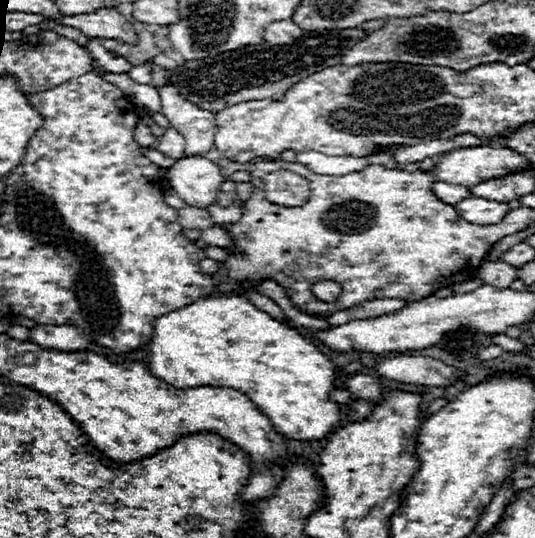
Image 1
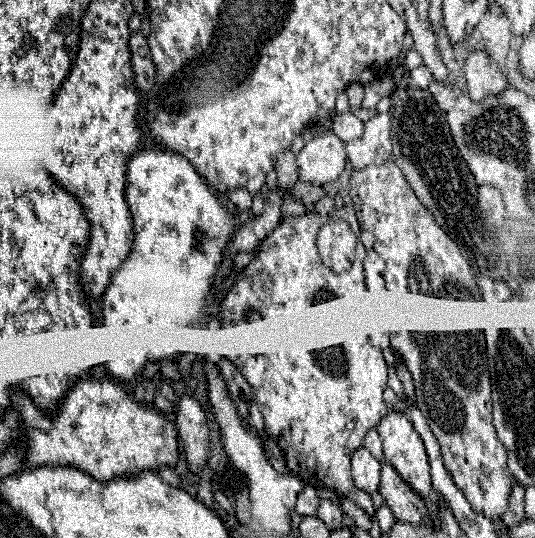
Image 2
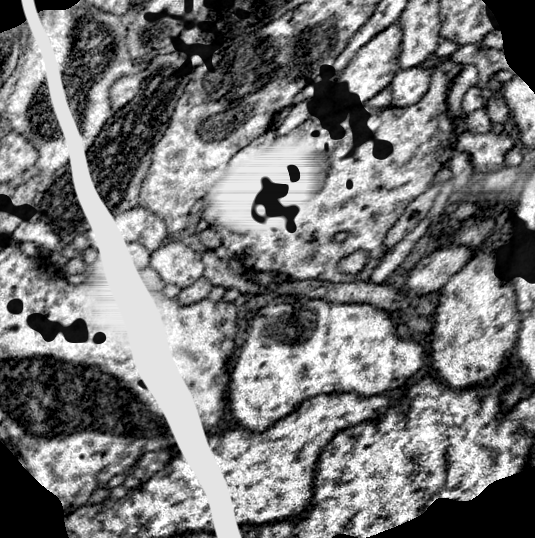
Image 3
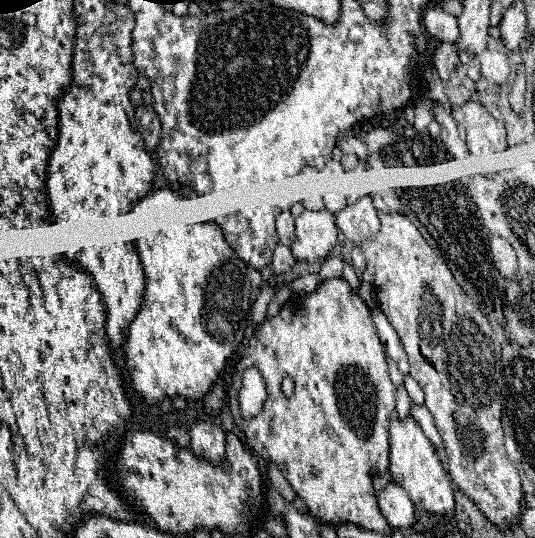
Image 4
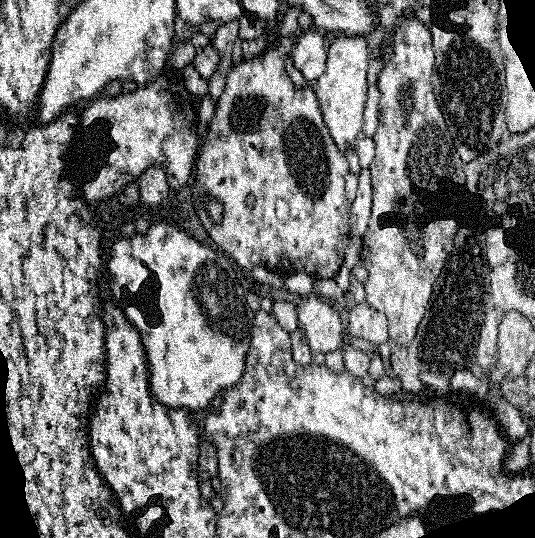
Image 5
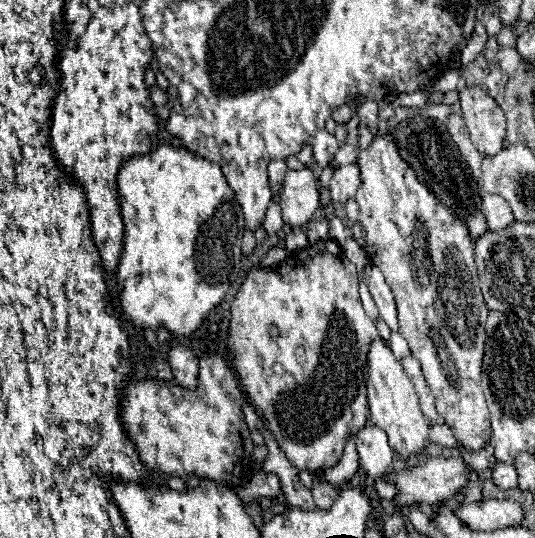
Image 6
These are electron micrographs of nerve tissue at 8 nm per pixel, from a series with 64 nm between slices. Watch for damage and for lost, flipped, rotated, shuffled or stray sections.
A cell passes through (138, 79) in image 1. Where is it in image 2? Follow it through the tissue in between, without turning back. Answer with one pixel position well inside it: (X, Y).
(420, 77)

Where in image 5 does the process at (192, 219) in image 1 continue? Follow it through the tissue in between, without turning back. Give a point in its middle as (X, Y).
(302, 354)

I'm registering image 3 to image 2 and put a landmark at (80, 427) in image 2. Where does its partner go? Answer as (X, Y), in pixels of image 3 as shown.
(481, 370)

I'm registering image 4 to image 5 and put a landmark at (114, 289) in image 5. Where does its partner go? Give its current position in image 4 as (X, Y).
(130, 349)

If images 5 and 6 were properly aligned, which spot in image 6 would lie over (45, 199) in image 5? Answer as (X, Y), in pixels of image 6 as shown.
(79, 394)

